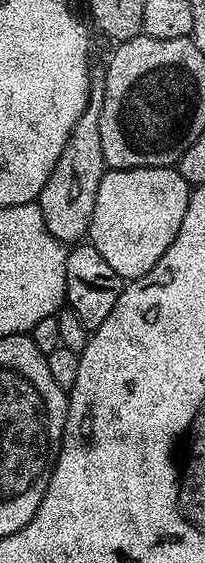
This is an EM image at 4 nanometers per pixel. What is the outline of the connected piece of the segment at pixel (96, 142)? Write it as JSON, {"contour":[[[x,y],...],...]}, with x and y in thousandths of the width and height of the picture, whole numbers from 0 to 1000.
{"contour":[[[459,124],[434,137],[434,178],[346,236],[327,243],[327,258],[307,258],[307,272],[288,272],[288,286],[268,286],[268,300],[249,300],[249,314],[229,314],[229,329],[210,329],[200,346],[176,362],[200,369],[210,393],[293,432],[371,435],[434,416],[444,385],[463,378],[463,343],[483,343],[483,321],[517,307],[502,258],[483,240],[483,208],[507,187],[512,128]]]}

